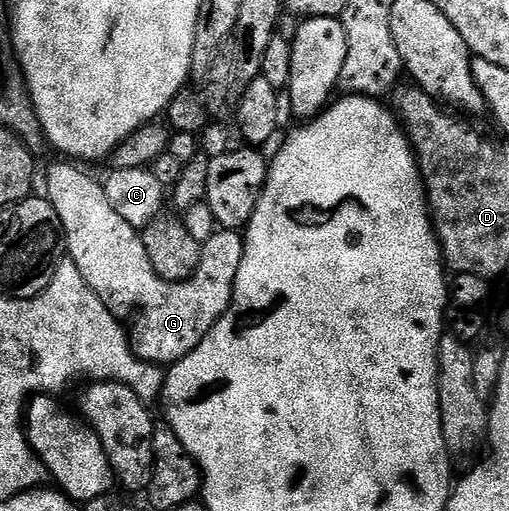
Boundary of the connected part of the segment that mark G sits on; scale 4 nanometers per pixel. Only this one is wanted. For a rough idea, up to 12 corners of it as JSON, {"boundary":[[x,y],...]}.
{"boundary":[[48,166],[45,199],[139,360],[176,364],[230,306],[243,236],[161,279],[103,184]]}

